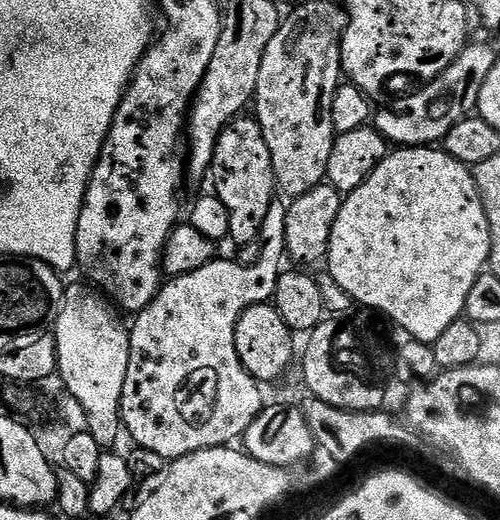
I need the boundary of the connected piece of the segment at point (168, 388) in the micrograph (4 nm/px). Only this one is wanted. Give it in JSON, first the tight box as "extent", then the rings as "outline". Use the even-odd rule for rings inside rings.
{"extent":[122,202,287,462],"outline":[[[275,202],[268,210],[268,214],[264,217],[264,226],[262,227],[261,242],[262,253],[260,260],[255,264],[240,264],[231,262],[222,268],[222,288],[206,288],[206,268],[196,270],[192,274],[184,274],[167,279],[162,287],[158,289],[156,298],[146,307],[143,312],[137,313],[133,317],[134,325],[129,325],[130,333],[130,357],[128,358],[128,378],[124,378],[124,394],[122,395],[122,426],[125,435],[131,436],[137,447],[144,450],[152,450],[152,454],[160,454],[160,458],[164,458],[167,462],[173,462],[184,458],[190,452],[199,452],[205,448],[220,448],[223,446],[233,445],[235,442],[241,441],[246,435],[248,426],[252,426],[252,422],[262,413],[264,401],[262,401],[263,385],[255,380],[252,374],[248,374],[248,370],[240,362],[240,354],[236,354],[236,322],[240,320],[244,314],[244,310],[248,310],[257,304],[264,304],[274,299],[274,290],[279,276],[284,271],[282,260],[286,256],[286,209],[287,205],[282,202]]]}

